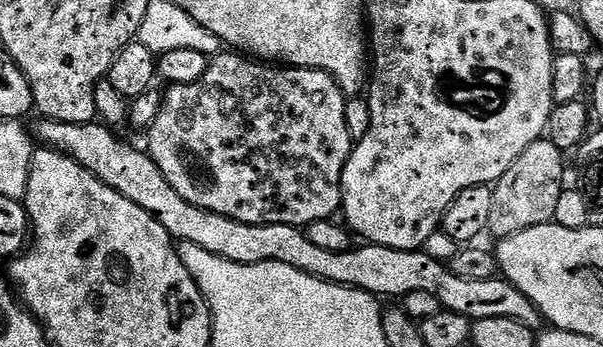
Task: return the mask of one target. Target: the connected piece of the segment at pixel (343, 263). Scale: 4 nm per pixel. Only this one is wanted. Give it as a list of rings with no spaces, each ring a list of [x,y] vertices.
[[[41,118],[40,124],[34,127],[34,135],[40,139],[49,151],[57,151],[82,165],[98,181],[102,181],[110,189],[122,193],[134,205],[146,209],[157,221],[170,232],[173,240],[181,243],[202,245],[206,253],[214,253],[223,259],[235,263],[285,263],[307,275],[318,277],[327,283],[337,283],[343,287],[356,287],[360,291],[368,291],[371,295],[397,295],[403,297],[410,293],[431,293],[438,297],[441,308],[454,313],[462,313],[462,317],[470,320],[486,317],[510,317],[517,319],[522,325],[533,329],[545,326],[540,310],[513,285],[510,280],[497,277],[486,281],[469,281],[467,277],[458,277],[447,262],[441,261],[435,254],[427,255],[427,250],[403,251],[402,249],[386,249],[371,245],[356,245],[342,253],[330,253],[310,242],[303,230],[290,225],[250,225],[239,223],[225,215],[213,211],[204,211],[201,207],[190,205],[166,181],[166,177],[158,169],[151,155],[123,143],[115,135],[111,126],[100,121],[90,123],[63,123],[52,119]]]

